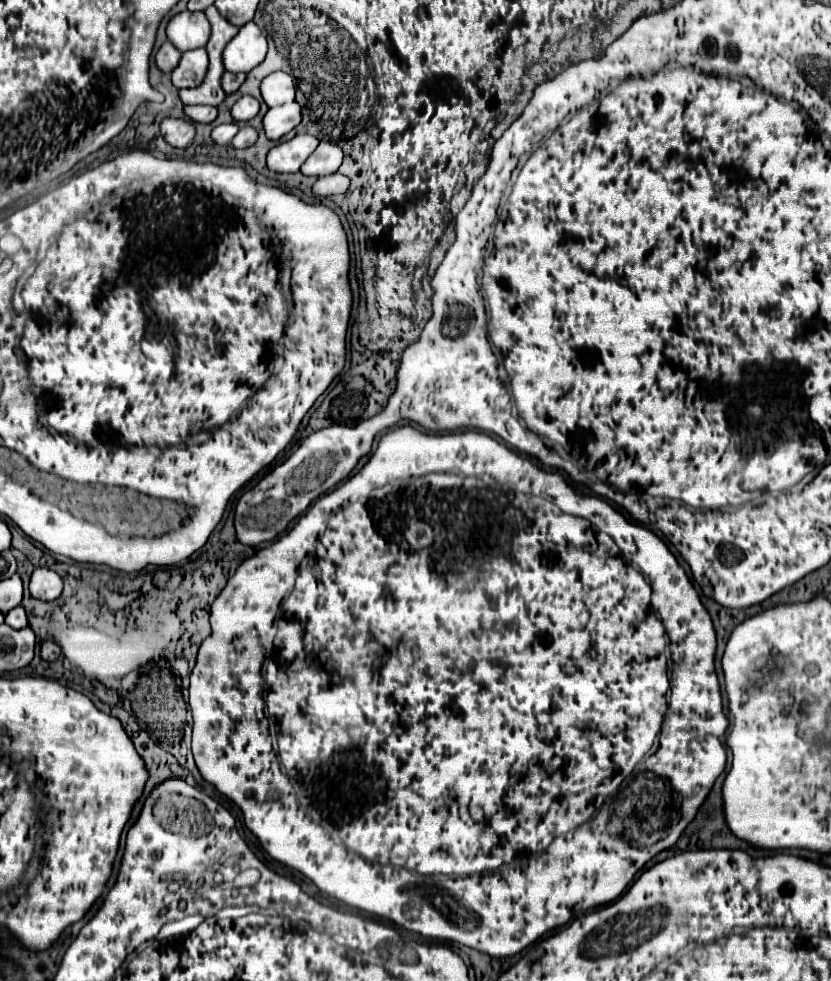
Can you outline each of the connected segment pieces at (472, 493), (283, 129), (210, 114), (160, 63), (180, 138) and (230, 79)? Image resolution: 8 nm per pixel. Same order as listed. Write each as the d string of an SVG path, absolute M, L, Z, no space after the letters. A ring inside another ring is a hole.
M403 425L403 427L397 427L397 429L393 429L393 431L389 431L389 433L385 433L385 435L383 435L383 437L381 437L381 441L379 441L379 447L377 447L377 451L375 451L375 453L373 453L373 455L371 455L371 457L369 457L369 461L367 461L367 463L365 463L365 465L363 465L363 469L361 469L361 471L359 471L359 473L355 473L355 475L353 475L353 477L349 477L349 479L347 479L347 481L345 481L345 483L341 483L341 485L339 485L339 487L335 487L335 489L333 489L333 491L329 491L329 493L325 493L325 495L323 495L323 497L319 497L319 499L317 499L317 501L315 501L315 503L313 503L313 505L311 505L311 507L309 507L309 511L307 511L307 513L305 513L305 515L303 515L303 517L301 517L301 519L299 519L299 521L297 521L297 523L295 523L295 527L293 527L293 529L291 529L291 531L289 531L289 533L285 533L285 535L281 535L281 537L279 537L279 539L275 539L275 541L273 541L273 543L271 543L271 545L267 545L267 547L263 547L263 549L259 549L259 551L257 551L257 553L255 553L255 555L253 555L253 557L249 557L249 559L245 559L245 561L243 561L243 563L241 563L241 565L239 565L239 567L237 567L237 571L235 571L235 573L233 573L233 577L231 577L231 579L229 579L229 581L227 581L227 585L225 585L225 589L223 589L223 591L221 591L221 593L219 593L219 597L217 597L217 599L215 599L215 601L213 601L213 605L211 605L211 635L209 635L209 637L207 637L207 639L205 639L205 641L203 641L203 643L201 643L201 647L199 647L199 653L197 653L197 663L195 663L195 667L193 667L193 671L191 671L191 685L189 685L189 688L188 688L188 691L189 691L189 700L188 700L188 701L189 701L189 707L190 707L190 710L191 710L191 713L192 713L192 717L193 717L193 725L192 725L192 743L191 743L191 749L192 749L192 753L193 753L193 755L195 755L195 763L197 763L197 767L199 767L199 771L201 771L201 775L203 775L203 779L205 779L205 781L207 781L207 783L211 783L211 785L215 785L215 789L217 789L217 791L219 791L219 793L223 793L223 795L225 795L225 797L229 797L229 799L231 799L231 801L233 801L233 803L235 803L235 805L237 805L237 807L239 807L239 809L241 809L241 811L243 811L243 815L245 815L245 825L247 825L247 827L249 827L249 829L251 829L251 831L253 831L253 833L255 833L255 835L257 835L257 839L259 839L259 843L261 843L261 845L263 845L263 849L265 849L265 851L267 851L267 853L269 853L269 855L271 855L271 857L273 857L273 859L277 859L277 861L281 861L281 863L285 863L285 865L289 865L289 867L293 867L293 869L297 869L297 871L299 871L299 873L303 873L303 875L307 875L307 877L309 877L309 879L311 879L311 881L313 881L313 883L315 883L315 885L317 885L317 887L319 887L319 889L321 889L321 891L323 891L323 893L327 893L327 895L331 895L331 897L335 897L335 899L339 899L339 901L343 901L343 903L347 903L347 905L351 905L351 907L355 907L355 909L361 909L361 911L365 911L365 913L371 913L371 915L379 915L379 917L387 917L387 919L391 919L391 921L393 921L393 923L397 923L397 925L401 925L401 927L405 927L405 929L409 929L409 931L415 931L415 933L421 933L421 935L423 935L423 937L433 937L433 939L435 939L435 940L441 940L441 941L447 941L447 942L452 942L452 943L459 943L459 944L461 944L461 945L465 945L465 946L467 946L467 947L473 947L473 949L477 949L477 951L481 951L481 953L487 953L487 955L491 955L491 957L511 957L511 955L515 955L515 953L519 953L519 951L523 951L523 949L525 949L525 947L529 947L529 945L531 945L531 943L535 943L535 941L537 941L537 939L539 939L539 937L543 937L543 935L545 935L545 933L549 933L549 931L551 931L551 929L555 929L555 927L559 927L559 925L565 925L565 923L567 923L567 921L569 921L569 919L573 919L573 917L575 917L575 913L579 913L579 911L587 911L587 909L593 909L593 907L599 907L599 905L605 905L605 903L611 903L611 901L615 901L615 899L617 899L617 897L619 897L619 895L621 895L621 893L623 893L623 891L625 891L625 887L627 887L627 885L629 885L629 883L631 883L631 881L633 881L633 877L635 877L635 873L637 873L637 871L639 871L639 869L641 869L641 867L643 867L643 865L645 865L645 863L647 863L647 861L649 861L649 859L651 859L651 857L655 857L655 855L657 855L657 854L658 854L658 853L659 853L659 852L661 852L661 851L663 851L663 850L665 850L665 849L669 849L669 847L671 847L671 845L675 845L675 841L677 841L677 839L679 839L679 836L680 836L680 835L681 835L681 833L683 833L683 831L685 831L685 827L687 827L687 825L689 825L689 823L691 823L691 821L693 821L693 817L695 817L695 815L697 815L697 809L699 809L699 807L701 807L701 803L703 803L703 801L705 801L705 797L707 797L707 795L709 795L709 791L711 791L711 787L713 787L713 783L715 783L715 779L717 779L717 777L719 777L719 775L721 775L721 773L723 773L723 769L725 769L725 761L727 761L727 753L725 753L725 747L723 747L723 735L725 735L725 731L727 731L727 727L729 727L729 719L727 719L727 715L725 715L725 713L723 713L723 699L721 699L721 687L719 687L719 679L717 679L717 673L715 673L715 651L717 651L717 639L715 639L715 627L713 627L713 621L711 621L711 617L709 617L709 613L707 613L707 609L705 609L705 607L703 607L703 603L701 603L701 599L699 599L699 593L697 593L697 591L695 591L695 587L693 587L693 585L691 585L691 581L689 581L689 577L687 577L687 573L685 573L685 569L683 569L683 567L681 567L681 563L679 563L679 561L677 561L677 557L675 557L675 555L673 555L673 553L671 553L671 551L669 551L669 547L667 547L667 545L665 545L665 541L663 541L663 539L661 539L661 537L659 537L659 535L655 535L655 533L653 533L653 531L649 531L649 529L647 529L647 527L643 527L643 525L639 525L639 523L635 523L635 521L631 521L631 519L629 519L629 517L625 517L625 515L623 515L623 513L621 513L621 511L617 511L617 509L615 509L615 507L611 507L611 505L609 505L609 503L607 503L607 501L603 501L603 499L601 499L601 497L593 497L593 495L583 495L583 493L579 493L579 491L577 491L577 490L576 490L576 489L575 489L575 486L574 486L574 487L572 487L572 485L571 485L571 484L569 484L569 483L568 483L568 482L567 482L567 481L565 481L565 479L563 479L563 477L561 477L561 475L559 475L559 473L549 473L549 471L543 471L543 469L539 469L539 467L537 467L537 465L533 465L533 463L531 463L531 461L529 461L529 459L525 459L525 457L521 457L521 455L519 455L519 453L515 453L515 451L511 451L511 449L509 449L509 447L505 447L505 445L501 445L501 443L497 443L497 441L495 441L495 439L493 439L493 437L489 437L489 435L485 435L485 433L481 433L481 431L477 431L477 429L475 429L475 431L473 431L473 429L463 429L463 431L457 431L457 433L455 433L455 431L453 431L453 433L443 433L443 435L439 435L439 433L423 433L423 431L419 431L419 429L415 429L415 427L411 427L411 425ZM273 623L277 623L277 633L275 633L275 641L273 641L273 655L271 655L271 661L269 661L269 665L268 665L268 667L267 667L267 671L266 671L266 673L265 673L265 677L263 677L263 671L261 671L261 665L263 665L263 659L265 659L265 643L267 643L267 639L269 639L269 629L273 629ZM665 631L666 631L666 633L667 633L667 635L668 635L668 637L669 637L669 641L670 641L670 643L669 643L669 648L670 648L670 650L671 650L671 659L672 659L672 673L671 673L671 679L669 679L669 673L667 673L667 661L665 661L665 651L663 651L663 637L665 637ZM669 681L671 681L671 701L669 701L669 703L667 703L667 691L669 691ZM265 707L267 707L267 711L269 711L269 717L271 717L271 721L273 721L273 725L275 725L275 729L277 729L277 743L279 743L279 755L281 755L281 757L283 757L283 759L281 759L281 763L283 763L283 767L285 767L285 771L281 771L281 767L279 767L279 763L277 763L277 757L275 757L275 751L273 751L273 747L272 747L272 739L269 739L269 725L267 725L267 721L263 721L263 711L265 711ZM635 765L637 765L637 773L635 773L635 775L633 775L633 777L631 777L631 779L629 779L629 781L627 781L627 783L623 783L623 779L625 779L625 777L627 777L627 775L631 775L631 773L633 773L633 769L635 769ZM621 783L623 783L623 787L621 787L621 791L619 791L619 793L617 793L617 797L615 797L615 799L613 799L613 803L611 803L611 821L609 821L609 812L608 812L608 810L606 810L606 811L602 811L602 812L601 812L601 813L598 813L598 814L597 814L597 815L595 815L595 813L597 813L597 811L601 811L601 807L603 807L603 803L605 803L605 801L607 801L607 797L611 797L611 795L613 795L613 793L615 793L615 791L617 791L617 789L619 789L619 785L621 785ZM671 789L673 789L673 791L675 791L675 793L679 793L679 795L681 795L681 807L680 807L680 818L679 818L679 823L677 823L677 824L675 824L675 825L671 825L671 813L673 813L673 815L675 815L675 809L673 809L673 791L671 791Z
M285 103L279 107L271 107L263 117L263 127L269 139L277 141L289 131L293 131L301 123L301 107L293 103Z
M193 105L193 107L185 107L185 115L199 123L211 123L217 119L219 111L217 107L209 107L209 105Z
M165 41L165 43L161 45L161 49L157 51L157 55L155 55L157 67L159 67L163 73L167 73L167 75L179 65L179 59L181 59L181 53L179 53L169 41Z
M165 117L161 121L161 135L173 147L185 149L191 143L191 139L195 137L195 127L193 127L191 121L175 119L175 117Z
M225 73L223 75L223 91L225 93L235 93L245 81L245 75L235 75L235 73Z

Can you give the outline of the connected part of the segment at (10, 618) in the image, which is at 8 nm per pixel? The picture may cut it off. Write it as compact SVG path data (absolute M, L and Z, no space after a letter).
M19 605L15 609L11 609L7 615L5 615L5 623L11 625L13 629L23 629L27 627L27 615L25 615L25 609Z

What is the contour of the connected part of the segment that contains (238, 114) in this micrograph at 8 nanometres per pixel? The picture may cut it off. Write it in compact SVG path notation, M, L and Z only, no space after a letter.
M251 95L241 97L241 99L233 105L233 109L231 109L231 115L233 115L233 119L235 119L237 123L239 123L239 121L249 121L249 119L253 119L257 113L259 113L259 101L257 101L255 97L251 97Z

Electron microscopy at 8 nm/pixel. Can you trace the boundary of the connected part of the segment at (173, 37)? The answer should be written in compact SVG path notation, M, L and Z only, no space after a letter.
M201 11L177 13L167 25L167 37L181 53L205 47L209 41L209 21Z

